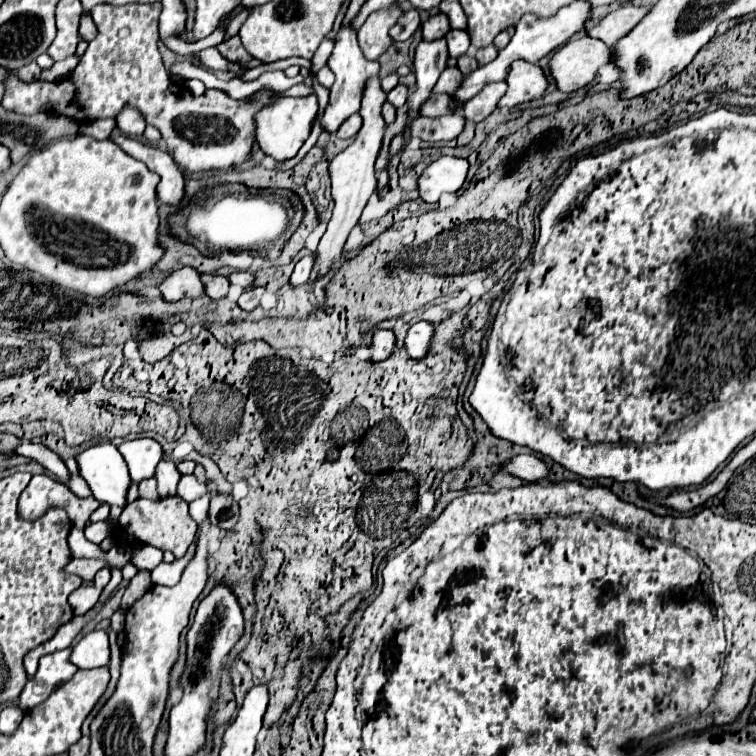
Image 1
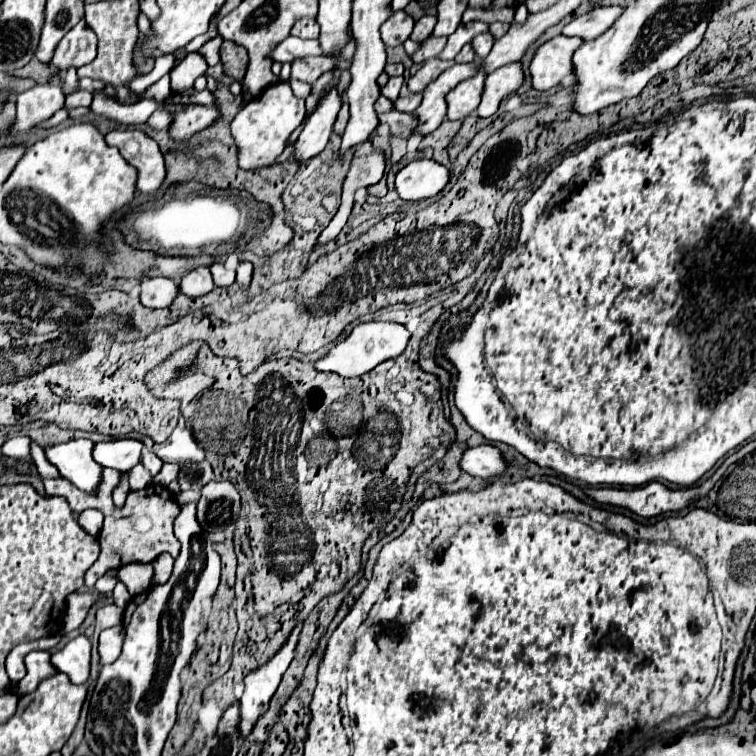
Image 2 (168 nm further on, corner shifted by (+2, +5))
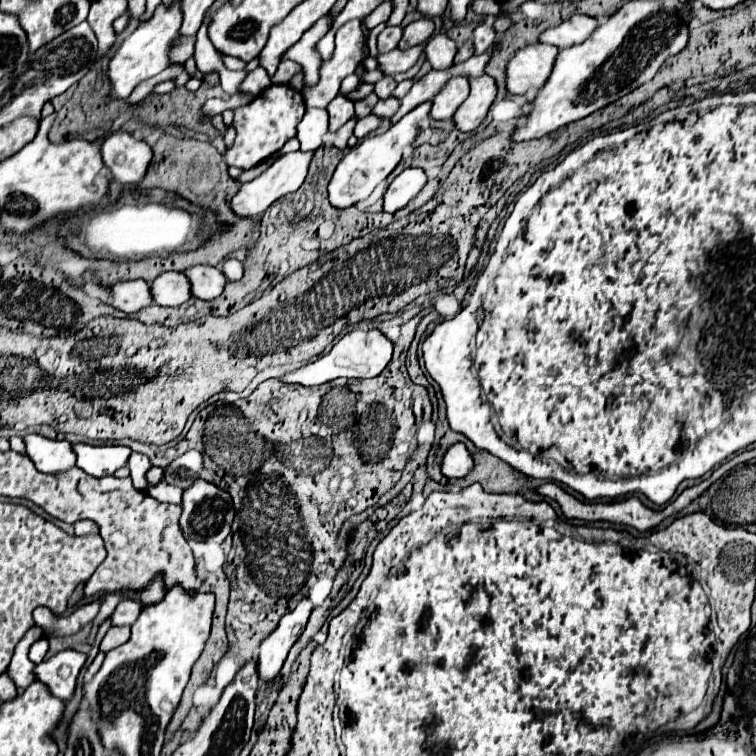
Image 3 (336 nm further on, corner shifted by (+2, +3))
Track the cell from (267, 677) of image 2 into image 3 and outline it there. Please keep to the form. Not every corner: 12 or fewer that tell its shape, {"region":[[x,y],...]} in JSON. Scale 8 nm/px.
{"region":[[304,596],[264,638],[260,678],[272,682],[304,632],[312,600]]}

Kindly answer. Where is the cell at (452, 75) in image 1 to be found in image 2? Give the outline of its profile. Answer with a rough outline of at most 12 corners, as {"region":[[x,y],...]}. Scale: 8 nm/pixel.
{"region":[[438,58],[424,66],[408,80],[410,92],[422,92],[454,62]]}

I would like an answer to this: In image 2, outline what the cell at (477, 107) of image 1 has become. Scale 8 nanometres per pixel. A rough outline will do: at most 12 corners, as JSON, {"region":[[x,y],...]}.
{"region":[[486,74],[460,82],[448,96],[448,120],[464,120],[482,100]]}

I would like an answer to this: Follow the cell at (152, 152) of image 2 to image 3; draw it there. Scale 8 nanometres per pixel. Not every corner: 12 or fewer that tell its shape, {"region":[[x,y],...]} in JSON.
{"region":[[130,132],[102,144],[102,160],[120,184],[138,184],[152,148]]}

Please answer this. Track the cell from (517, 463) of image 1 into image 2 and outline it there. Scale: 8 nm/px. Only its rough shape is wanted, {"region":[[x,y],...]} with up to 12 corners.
{"region":[[492,444],[466,450],[460,468],[494,478],[510,464]]}

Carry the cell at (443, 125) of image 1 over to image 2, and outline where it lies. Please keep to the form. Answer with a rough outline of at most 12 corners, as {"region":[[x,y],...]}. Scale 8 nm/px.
{"region":[[392,110],[380,114],[380,124],[390,132],[410,138],[416,132],[414,114]]}

